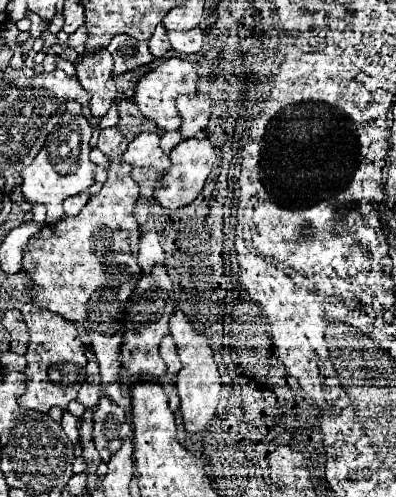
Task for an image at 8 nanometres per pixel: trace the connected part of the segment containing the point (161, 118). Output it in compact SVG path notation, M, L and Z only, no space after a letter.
M170 57L170 59L164 59L154 71L150 71L148 75L142 77L142 89L136 89L136 105L140 107L142 115L146 119L152 119L156 121L156 125L162 129L162 131L178 131L180 125L182 125L182 117L176 109L176 99L182 95L182 93L194 93L196 91L196 81L198 81L198 75L196 75L196 69L192 67L190 61L186 59L178 59L178 57Z

